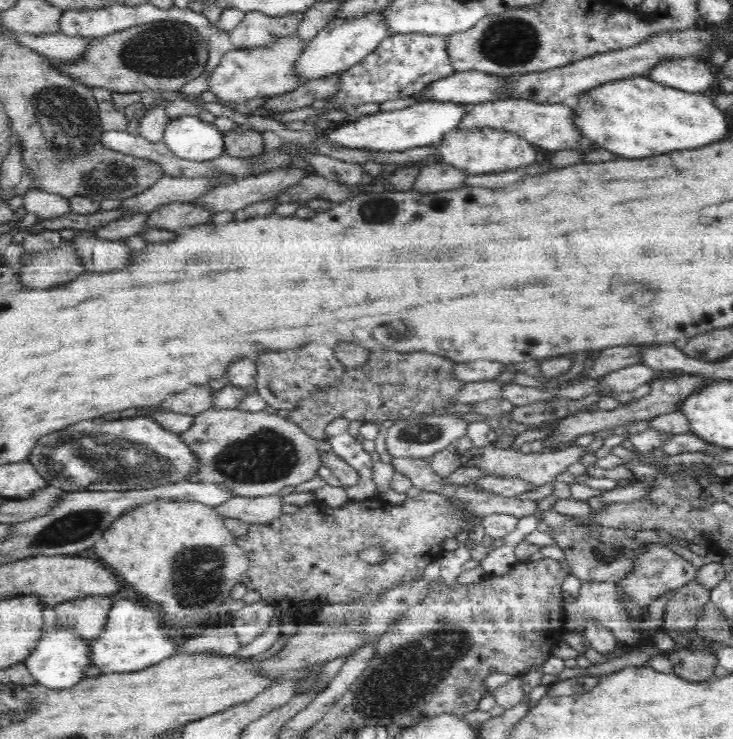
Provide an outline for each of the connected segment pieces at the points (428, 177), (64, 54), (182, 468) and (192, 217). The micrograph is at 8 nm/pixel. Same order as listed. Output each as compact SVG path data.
M441 160L425 164L413 184L415 192L442 193L464 187L468 174Z
M10 30L9 34L22 46L37 52L62 59L62 62L70 63L77 61L86 50L90 41L96 40L95 36L84 38L83 36L68 36L66 34L26 34Z
M130 416L122 420L86 420L62 428L54 434L46 434L36 442L28 461L38 471L38 474L56 490L67 492L100 492L104 490L124 492L124 490L151 489L182 480L187 480L190 474L198 468L198 458L194 457L180 439L179 434L168 431L148 416Z
M168 203L148 213L144 227L176 232L182 226L196 226L209 222L212 215L212 212L197 204Z

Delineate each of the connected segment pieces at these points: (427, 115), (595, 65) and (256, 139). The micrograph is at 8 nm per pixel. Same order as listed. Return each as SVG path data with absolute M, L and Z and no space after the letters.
M425 103L400 110L377 111L360 117L360 120L342 123L342 128L334 128L326 134L326 141L333 146L346 149L370 148L370 151L403 151L417 146L436 145L454 128L468 112L468 106L452 103Z
M678 30L676 33L654 34L654 37L640 42L630 49L610 50L605 54L594 54L594 57L582 58L582 61L572 62L570 65L545 72L513 75L509 77L505 88L505 95L501 100L527 101L540 105L560 105L572 102L582 92L589 91L601 84L634 77L636 75L649 76L650 70L660 61L670 58L696 57L711 45L713 36L706 30Z
M237 126L224 134L225 152L236 158L246 158L265 152L262 136L264 134L252 129Z

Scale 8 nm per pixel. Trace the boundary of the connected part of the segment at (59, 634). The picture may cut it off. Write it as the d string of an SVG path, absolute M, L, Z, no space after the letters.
M56 627L53 630L44 630L38 639L38 644L23 663L38 685L54 690L76 686L81 680L86 679L84 672L90 666L89 640L79 637L68 628Z

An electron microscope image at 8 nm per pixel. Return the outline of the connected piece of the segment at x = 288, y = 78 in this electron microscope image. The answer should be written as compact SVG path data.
M296 34L284 36L270 46L260 48L230 48L221 58L219 65L211 72L207 80L209 90L216 98L224 102L242 104L248 100L264 97L278 97L294 90L302 84L294 73L293 66L299 54L308 44Z

